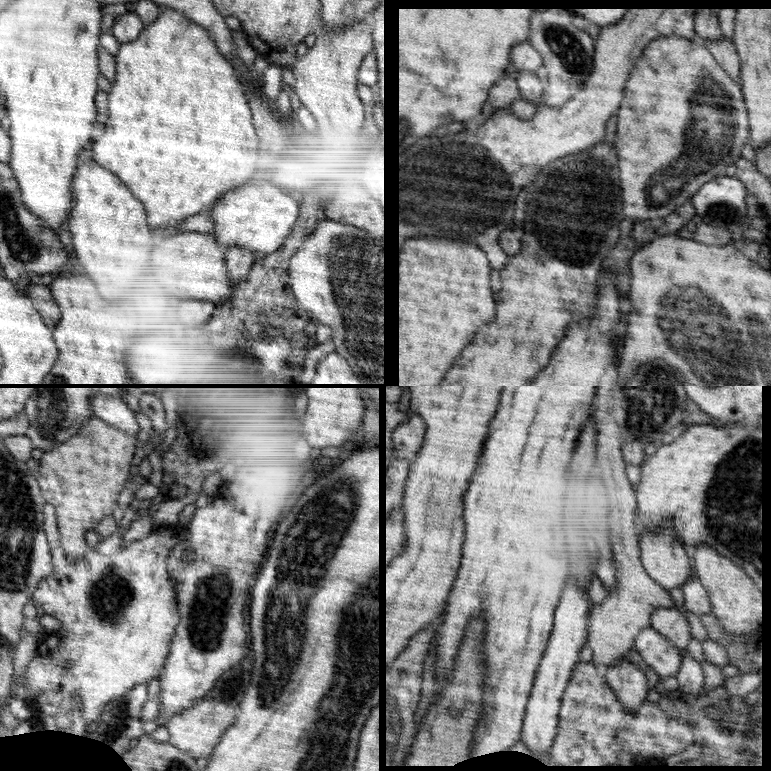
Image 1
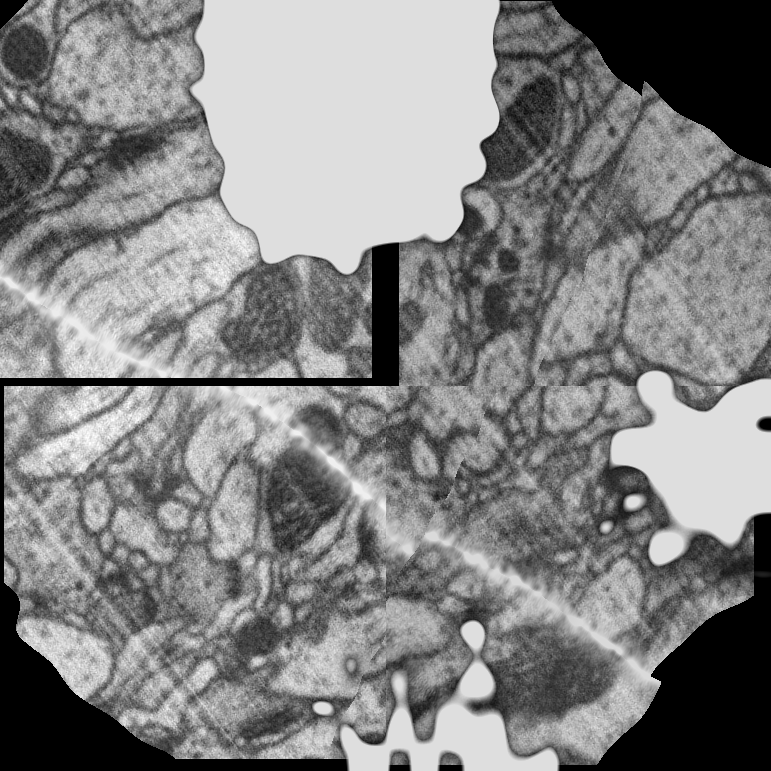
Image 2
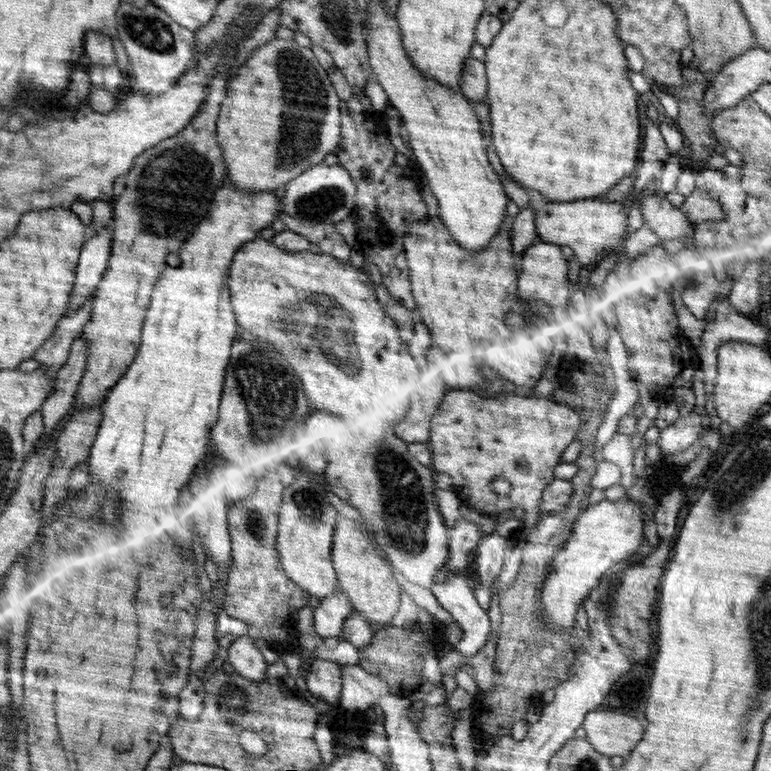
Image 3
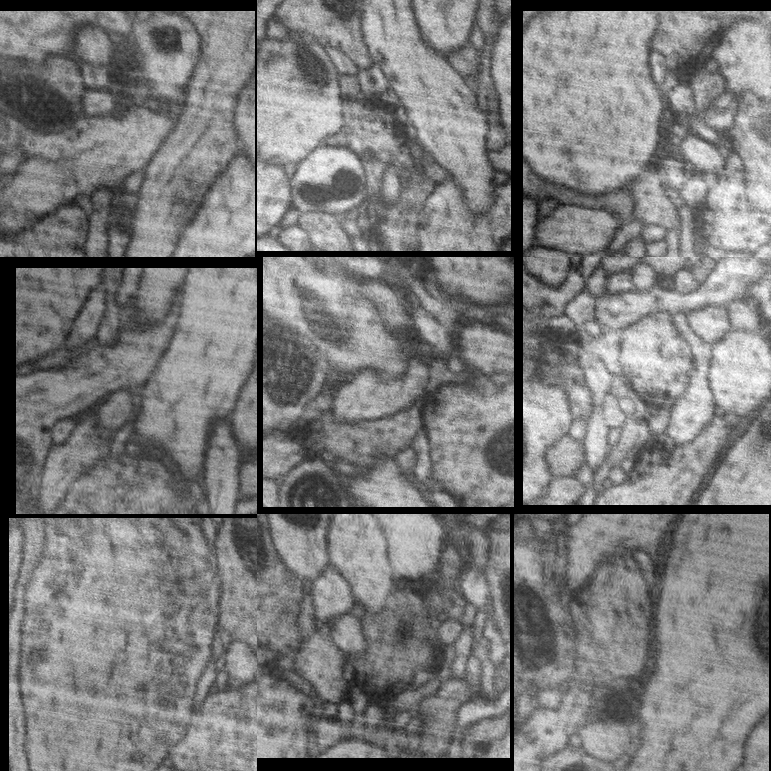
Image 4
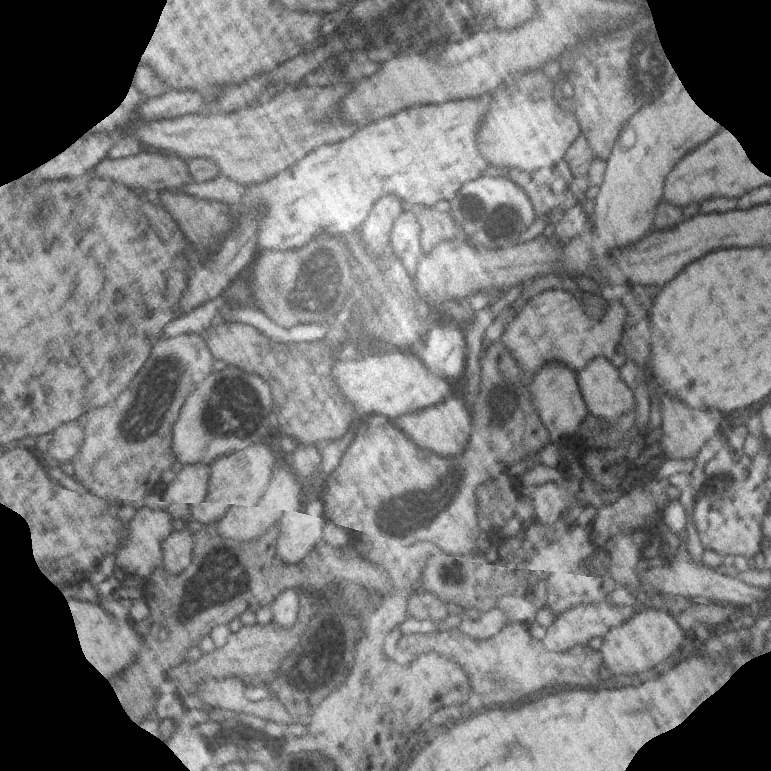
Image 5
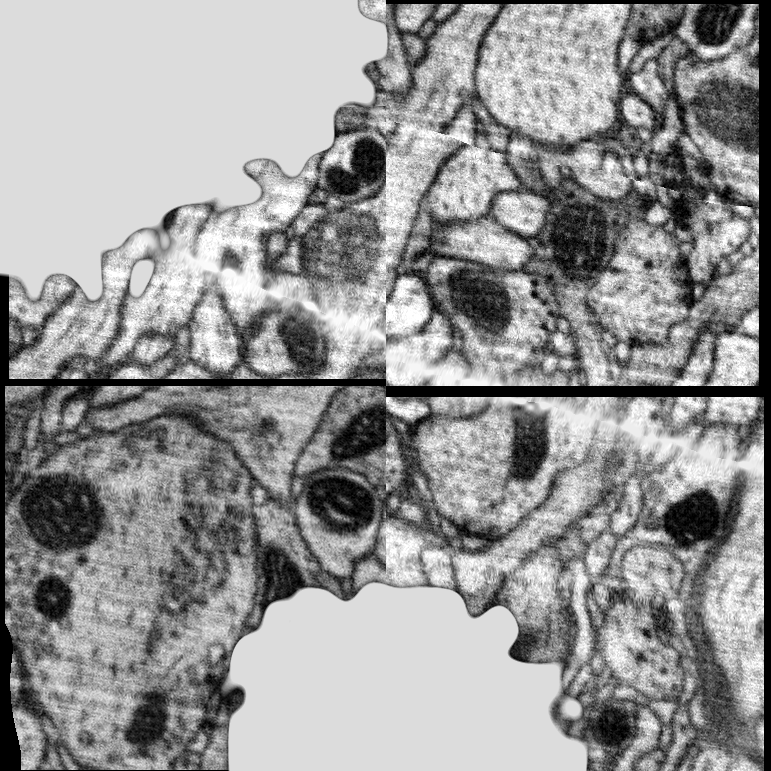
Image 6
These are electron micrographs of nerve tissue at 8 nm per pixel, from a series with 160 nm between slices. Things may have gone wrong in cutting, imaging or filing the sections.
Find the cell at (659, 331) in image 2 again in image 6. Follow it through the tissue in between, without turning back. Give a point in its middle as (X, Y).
(548, 70)

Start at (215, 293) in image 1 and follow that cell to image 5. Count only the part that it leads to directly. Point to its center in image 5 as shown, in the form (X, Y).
(558, 402)

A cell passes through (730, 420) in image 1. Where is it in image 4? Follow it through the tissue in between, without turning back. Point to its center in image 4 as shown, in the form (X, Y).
(328, 306)

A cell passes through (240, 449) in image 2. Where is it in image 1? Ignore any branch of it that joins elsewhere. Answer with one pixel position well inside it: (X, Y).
(663, 554)

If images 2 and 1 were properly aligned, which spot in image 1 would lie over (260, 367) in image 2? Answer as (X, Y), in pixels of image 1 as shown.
(678, 434)

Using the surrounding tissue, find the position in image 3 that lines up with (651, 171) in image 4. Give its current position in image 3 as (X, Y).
(634, 165)

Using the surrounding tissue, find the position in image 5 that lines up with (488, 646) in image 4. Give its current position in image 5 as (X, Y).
(266, 650)

